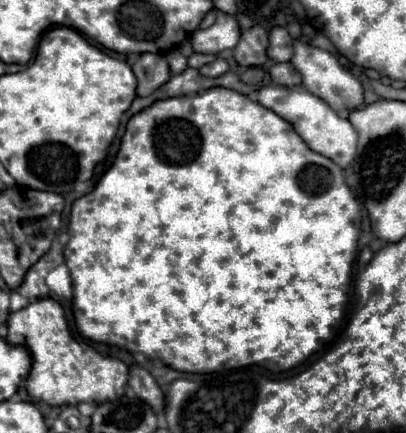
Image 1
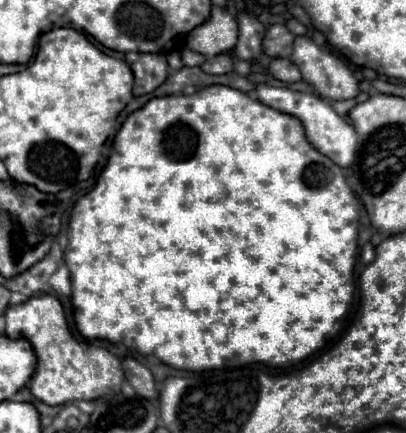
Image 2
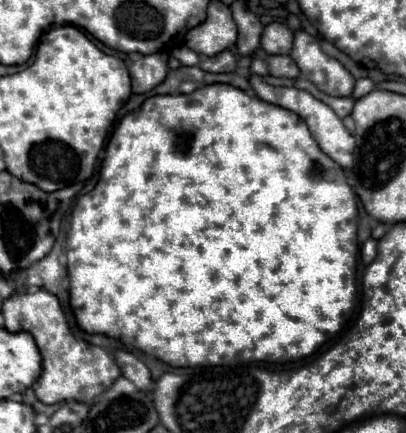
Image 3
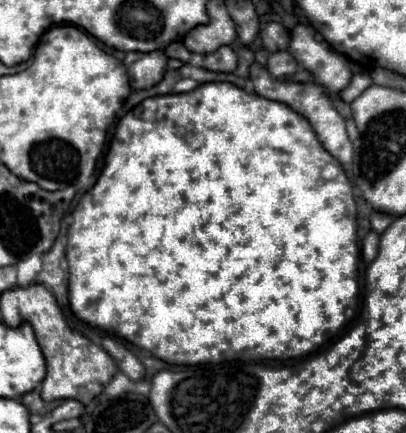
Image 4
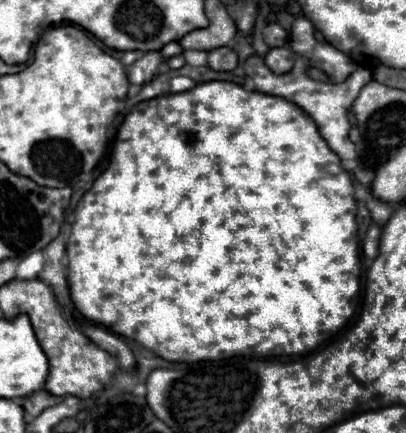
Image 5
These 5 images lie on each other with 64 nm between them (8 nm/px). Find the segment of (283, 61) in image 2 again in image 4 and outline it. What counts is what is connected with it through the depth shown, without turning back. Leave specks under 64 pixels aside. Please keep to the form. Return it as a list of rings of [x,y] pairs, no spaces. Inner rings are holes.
[[[274,52],[268,56],[268,64],[266,64],[268,72],[274,78],[282,78],[282,76],[290,76],[298,70],[296,60],[290,56],[290,52]]]

